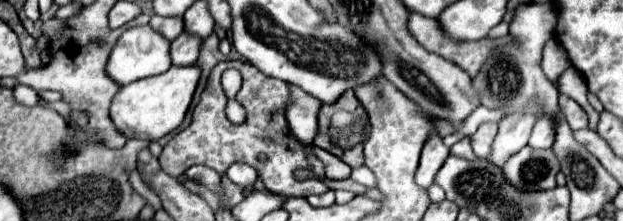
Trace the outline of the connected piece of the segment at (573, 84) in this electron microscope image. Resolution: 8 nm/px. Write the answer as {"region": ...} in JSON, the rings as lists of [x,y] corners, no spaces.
{"region":[[[566,69],[560,77],[558,77],[558,91],[572,97],[586,113],[588,113],[588,121],[590,121],[590,129],[594,131],[598,125],[598,113],[590,107],[588,103],[588,87],[584,77],[576,71],[576,69]]]}

